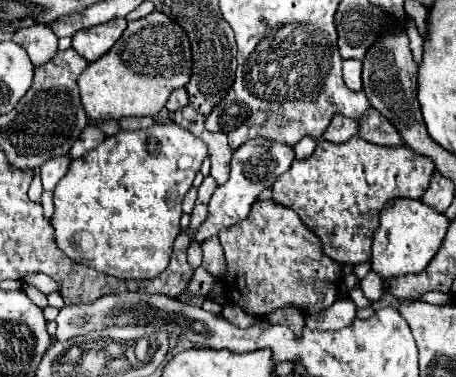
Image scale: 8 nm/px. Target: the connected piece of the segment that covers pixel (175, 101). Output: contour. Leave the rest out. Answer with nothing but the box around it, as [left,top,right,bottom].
[167,89,189,113]

